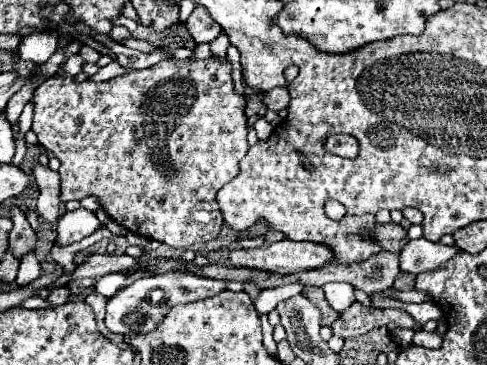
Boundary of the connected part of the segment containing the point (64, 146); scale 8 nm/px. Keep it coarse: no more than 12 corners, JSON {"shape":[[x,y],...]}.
{"shape":[[230,62],[32,96],[62,202],[186,248],[248,150]]}

